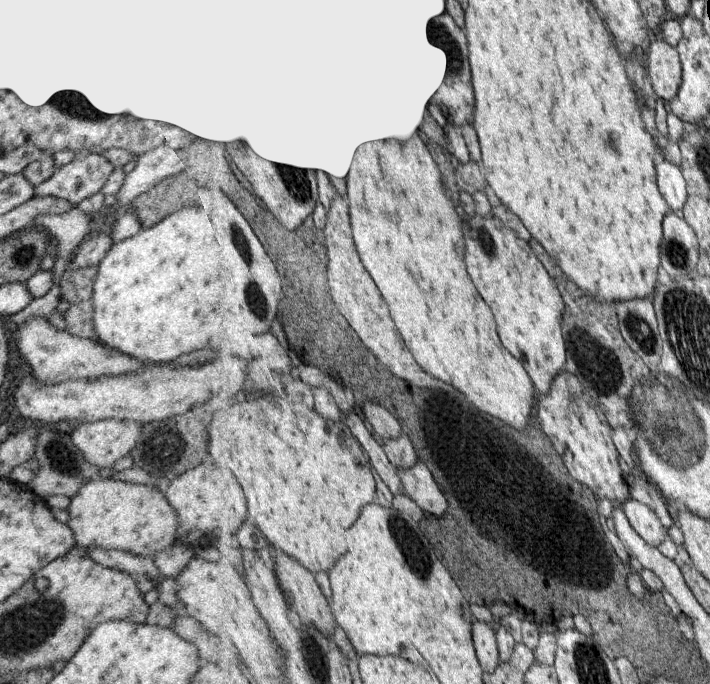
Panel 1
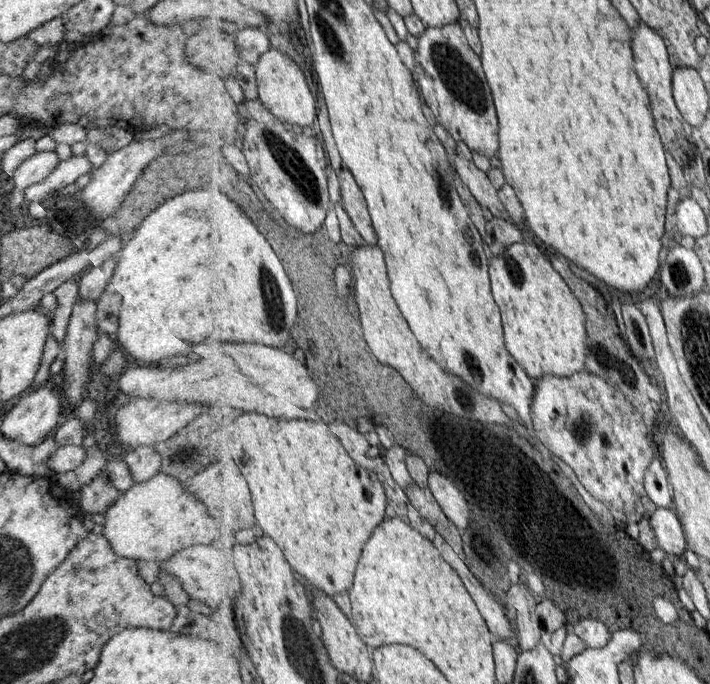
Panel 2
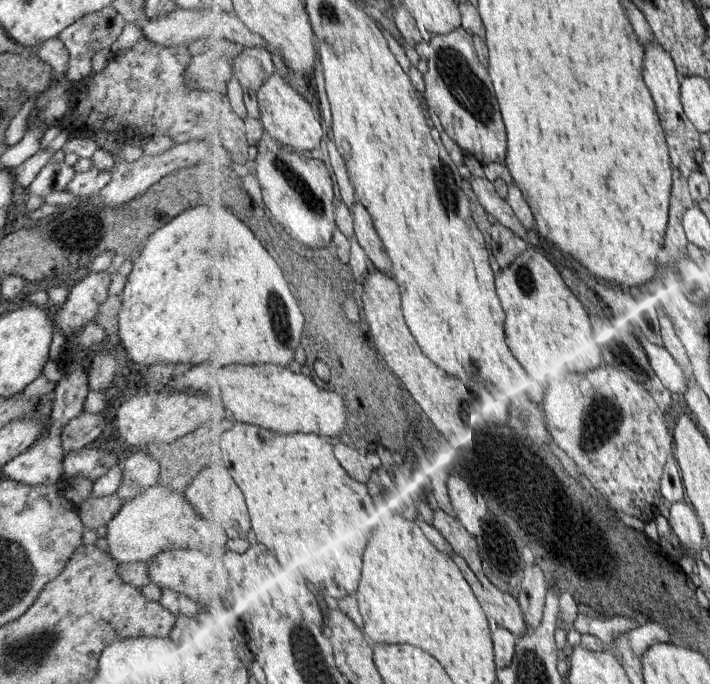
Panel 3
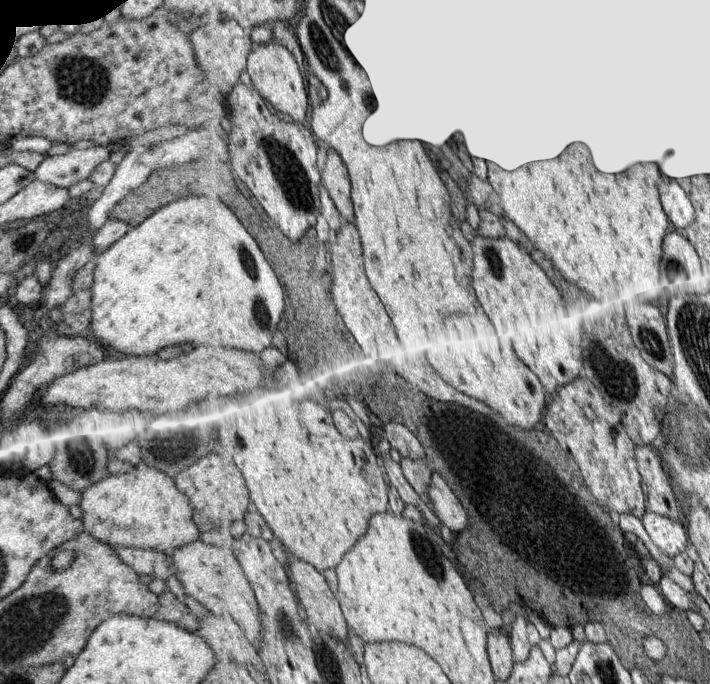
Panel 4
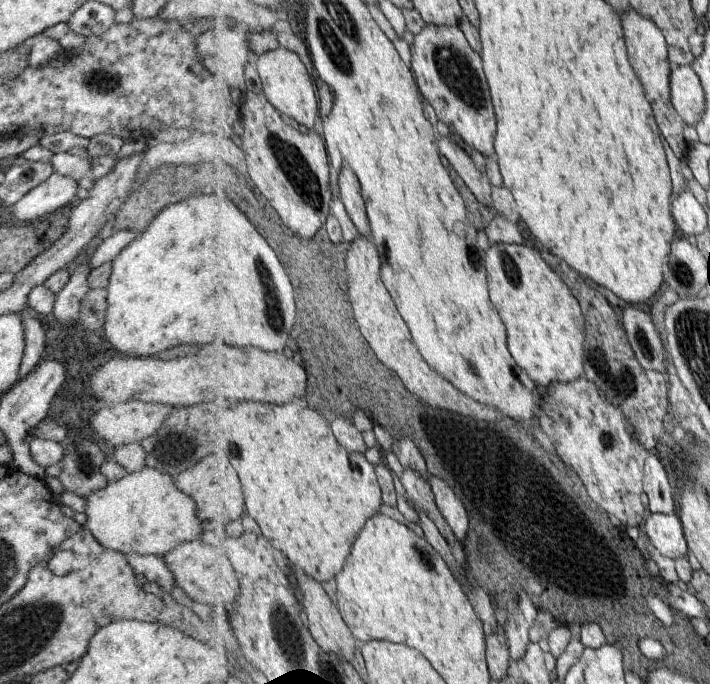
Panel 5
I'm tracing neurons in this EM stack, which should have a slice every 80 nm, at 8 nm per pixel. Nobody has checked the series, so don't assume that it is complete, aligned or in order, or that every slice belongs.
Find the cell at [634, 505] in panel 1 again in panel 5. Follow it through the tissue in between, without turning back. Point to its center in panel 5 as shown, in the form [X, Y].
[667, 531]

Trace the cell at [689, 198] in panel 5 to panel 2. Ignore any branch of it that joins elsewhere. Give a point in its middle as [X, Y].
[691, 221]

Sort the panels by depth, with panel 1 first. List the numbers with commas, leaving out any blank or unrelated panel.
1, 4, 5, 2, 3

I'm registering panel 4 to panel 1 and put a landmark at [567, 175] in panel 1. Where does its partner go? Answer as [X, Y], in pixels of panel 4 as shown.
[566, 186]

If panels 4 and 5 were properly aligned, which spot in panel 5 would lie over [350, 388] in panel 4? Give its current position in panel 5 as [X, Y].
[344, 390]

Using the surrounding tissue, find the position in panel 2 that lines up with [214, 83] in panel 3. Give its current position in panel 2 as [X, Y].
[212, 68]

